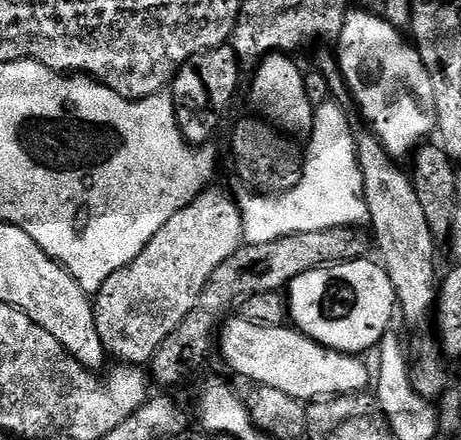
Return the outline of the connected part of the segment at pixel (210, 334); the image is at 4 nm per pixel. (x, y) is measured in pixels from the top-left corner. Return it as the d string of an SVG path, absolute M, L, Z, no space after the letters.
M328 227L311 233L296 231L287 237L279 237L275 241L245 243L231 257L227 257L227 261L223 261L223 265L219 265L219 269L215 269L215 273L211 273L203 293L199 293L197 307L191 309L191 313L187 313L187 317L183 317L183 321L179 321L175 333L171 333L171 337L167 337L167 341L163 341L163 345L159 345L159 349L155 349L155 357L151 364L152 382L154 384L162 383L165 386L162 388L165 389L173 389L169 387L191 378L196 371L203 370L205 362L215 355L215 336L218 334L221 324L240 308L247 297L259 293L281 291L288 288L289 283L295 281L295 277L299 277L303 273L311 273L320 267L335 267L338 263L354 263L356 259L366 258L370 254L369 251L371 251L371 235L368 230L361 227Z

